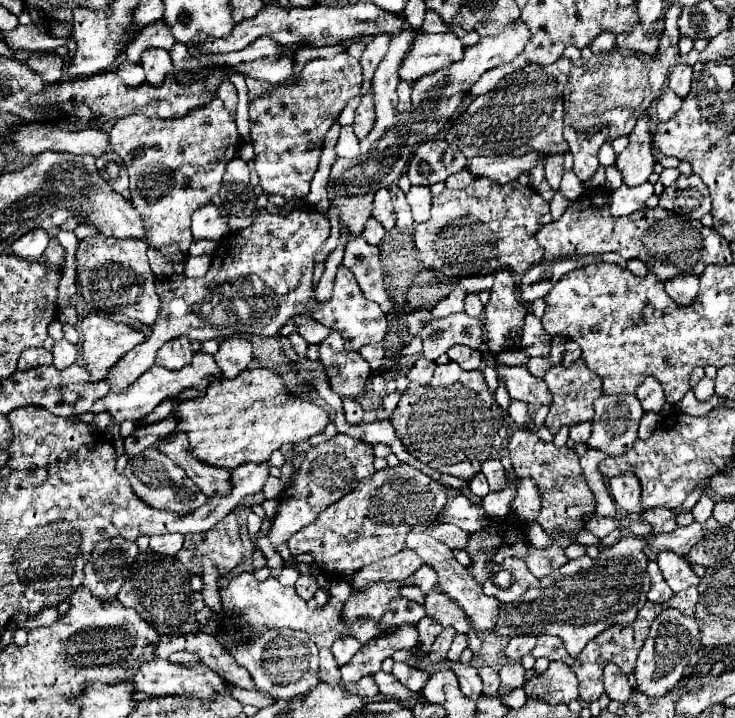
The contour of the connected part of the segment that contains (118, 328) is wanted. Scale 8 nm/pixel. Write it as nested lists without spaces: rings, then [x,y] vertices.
[[[88,314],[80,322],[82,330],[82,358],[90,374],[90,382],[102,380],[108,370],[144,340],[144,334],[132,326],[106,320],[100,314]]]

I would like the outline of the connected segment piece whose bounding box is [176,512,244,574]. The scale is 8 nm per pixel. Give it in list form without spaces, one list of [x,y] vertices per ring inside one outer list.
[[[230,512],[222,522],[218,522],[218,526],[210,528],[206,534],[192,534],[192,536],[188,534],[188,536],[184,536],[184,546],[176,554],[176,558],[182,560],[190,568],[190,572],[192,572],[192,566],[190,566],[192,556],[208,556],[218,566],[220,574],[228,574],[230,570],[234,570],[234,566],[238,566],[244,560],[244,548],[240,544],[240,536],[238,536],[236,514]]]

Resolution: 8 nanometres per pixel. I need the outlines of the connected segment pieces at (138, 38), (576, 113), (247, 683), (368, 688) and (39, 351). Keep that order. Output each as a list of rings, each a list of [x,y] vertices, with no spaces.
[[[154,22],[150,26],[144,26],[142,30],[138,30],[134,34],[134,38],[128,42],[124,52],[130,62],[140,62],[140,56],[144,50],[148,50],[148,48],[170,50],[174,46],[174,42],[176,40],[170,34],[170,30],[166,30],[166,26],[162,26],[162,22]]]
[[[674,4],[666,12],[666,32],[660,40],[656,54],[628,52],[628,50],[610,50],[606,54],[592,56],[580,68],[574,68],[564,86],[564,124],[574,128],[580,134],[594,136],[604,126],[608,128],[608,142],[614,142],[618,136],[628,136],[640,114],[646,114],[654,100],[660,98],[666,76],[670,68],[678,64],[678,18],[682,6]]]
[[[198,630],[194,634],[186,634],[186,650],[188,652],[200,652],[200,660],[214,670],[216,674],[220,674],[224,680],[232,682],[238,688],[254,688],[254,682],[250,678],[250,674],[246,674],[246,668],[238,666],[238,662],[234,662],[234,658],[230,658],[230,652],[224,650],[224,646],[218,644],[216,636]]]
[[[368,674],[364,676],[360,682],[354,682],[354,684],[344,684],[346,690],[352,690],[364,698],[374,698],[378,694],[378,688],[376,688],[376,682],[374,682],[374,676]]]
[[[28,348],[18,358],[18,370],[30,370],[42,364],[52,364],[52,352],[46,348]]]

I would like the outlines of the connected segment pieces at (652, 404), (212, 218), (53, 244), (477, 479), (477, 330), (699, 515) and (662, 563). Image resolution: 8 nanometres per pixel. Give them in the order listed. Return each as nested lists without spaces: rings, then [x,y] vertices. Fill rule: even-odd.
[[[646,376],[646,378],[644,378],[644,382],[636,388],[636,396],[638,396],[638,400],[640,400],[640,404],[642,404],[642,408],[644,408],[646,412],[648,412],[648,410],[660,412],[660,408],[662,408],[664,402],[666,402],[662,386],[660,386],[658,380],[652,378],[652,376]]]
[[[210,202],[202,206],[202,210],[194,212],[192,218],[192,236],[196,240],[214,240],[220,242],[230,230],[228,230],[228,218],[220,214],[220,210]]]
[[[50,236],[50,244],[42,254],[44,264],[52,270],[60,270],[64,266],[64,248],[60,246],[60,242],[56,240],[56,236]]]
[[[478,472],[472,480],[470,480],[470,490],[476,494],[476,496],[486,496],[488,492],[490,492],[490,488],[488,488],[488,482],[486,482],[486,478],[484,478],[484,474],[482,472]]]
[[[416,310],[404,318],[404,326],[410,334],[422,338],[424,356],[428,360],[436,360],[456,344],[466,344],[470,348],[480,348],[482,344],[480,320],[468,314],[452,314],[438,320],[430,310]]]
[[[704,492],[704,494],[700,496],[700,500],[696,502],[696,506],[692,508],[694,520],[696,520],[696,522],[708,520],[708,518],[712,516],[712,508],[714,508],[714,498],[712,498],[708,492]]]
[[[666,550],[666,552],[658,554],[656,562],[658,562],[668,586],[672,588],[672,592],[686,590],[686,588],[696,586],[700,582],[700,578],[692,572],[692,568],[684,556],[678,556],[678,554]]]

